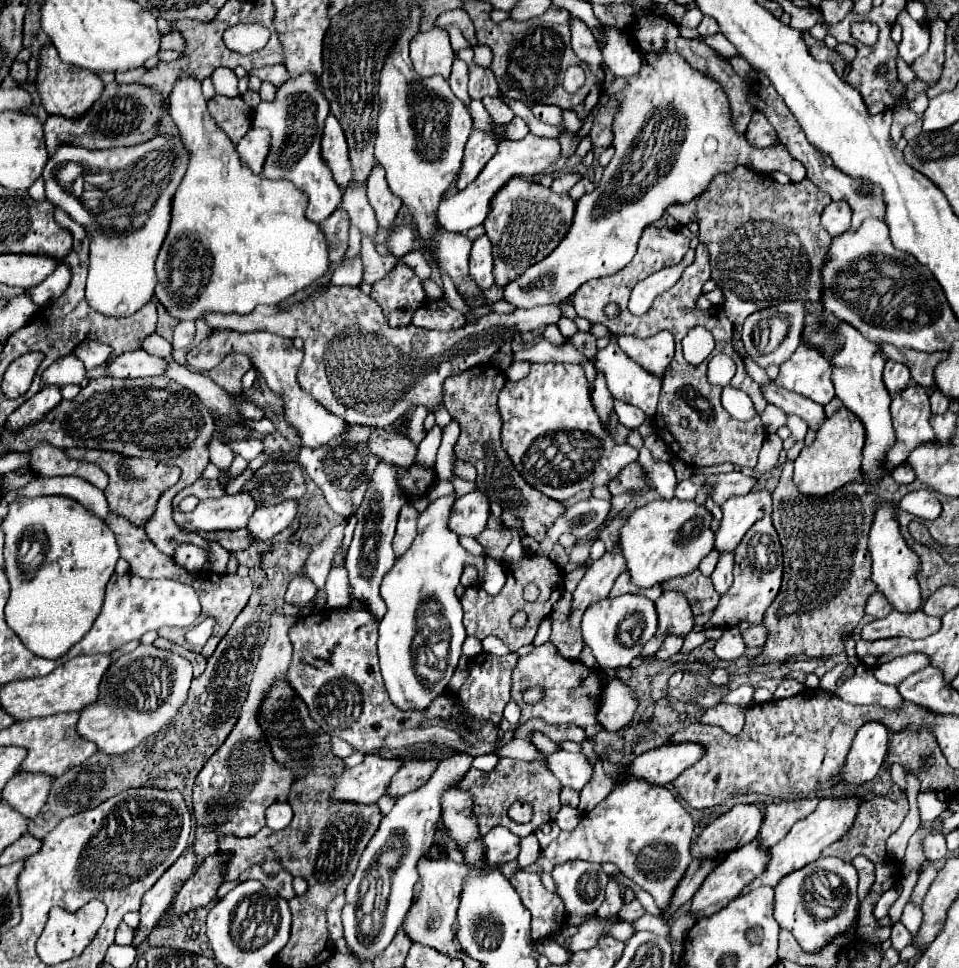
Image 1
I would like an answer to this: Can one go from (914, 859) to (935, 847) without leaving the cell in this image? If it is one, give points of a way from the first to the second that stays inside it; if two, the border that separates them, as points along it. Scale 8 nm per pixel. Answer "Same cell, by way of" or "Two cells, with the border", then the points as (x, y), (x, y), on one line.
Two cells, with the border (926, 860), (926, 858), (924, 858), (921, 841), (923, 840), (923, 837), (925, 835), (934, 832), (935, 829)

